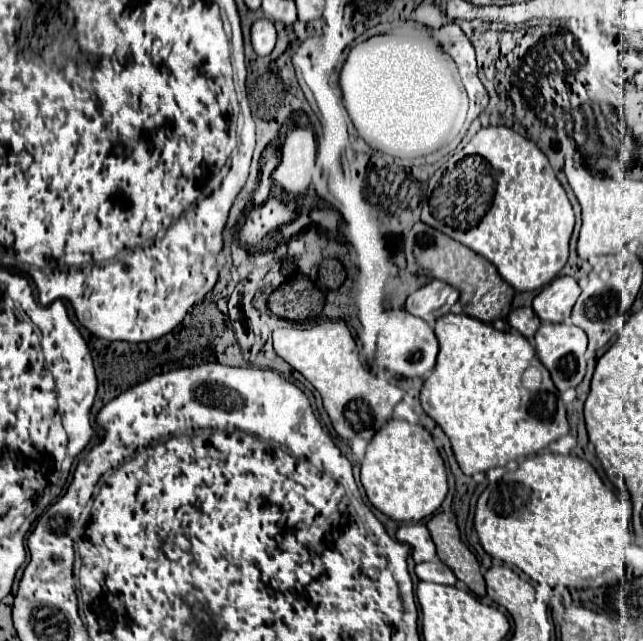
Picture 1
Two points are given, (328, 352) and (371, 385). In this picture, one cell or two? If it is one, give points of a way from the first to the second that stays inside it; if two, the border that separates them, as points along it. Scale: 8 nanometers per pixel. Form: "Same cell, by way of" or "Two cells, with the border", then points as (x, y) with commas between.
Same cell, by way of (348, 373)

